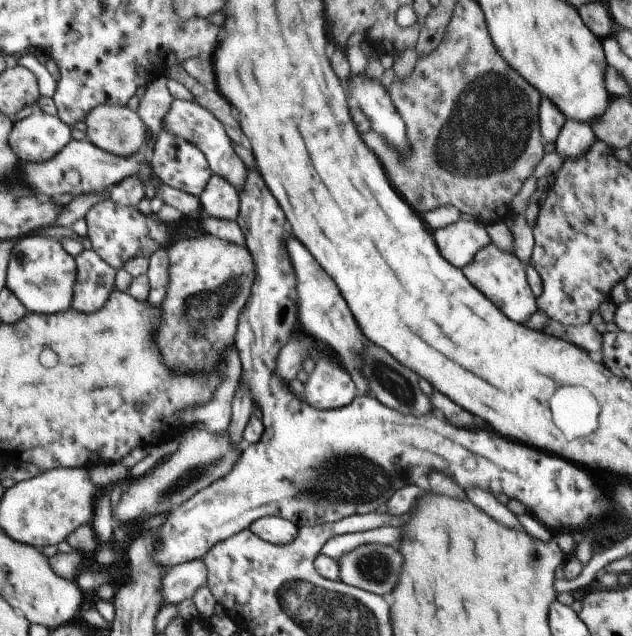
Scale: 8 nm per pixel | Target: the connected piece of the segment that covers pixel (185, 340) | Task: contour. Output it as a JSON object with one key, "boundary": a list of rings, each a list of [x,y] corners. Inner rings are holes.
{"boundary":[[[198,232],[198,236],[173,242],[169,252],[169,290],[165,302],[160,304],[163,318],[157,332],[157,346],[169,370],[177,374],[213,374],[219,370],[219,362],[227,358],[227,350],[235,346],[235,334],[239,328],[239,314],[250,301],[255,284],[255,260],[248,246],[227,242],[212,234]]]}

